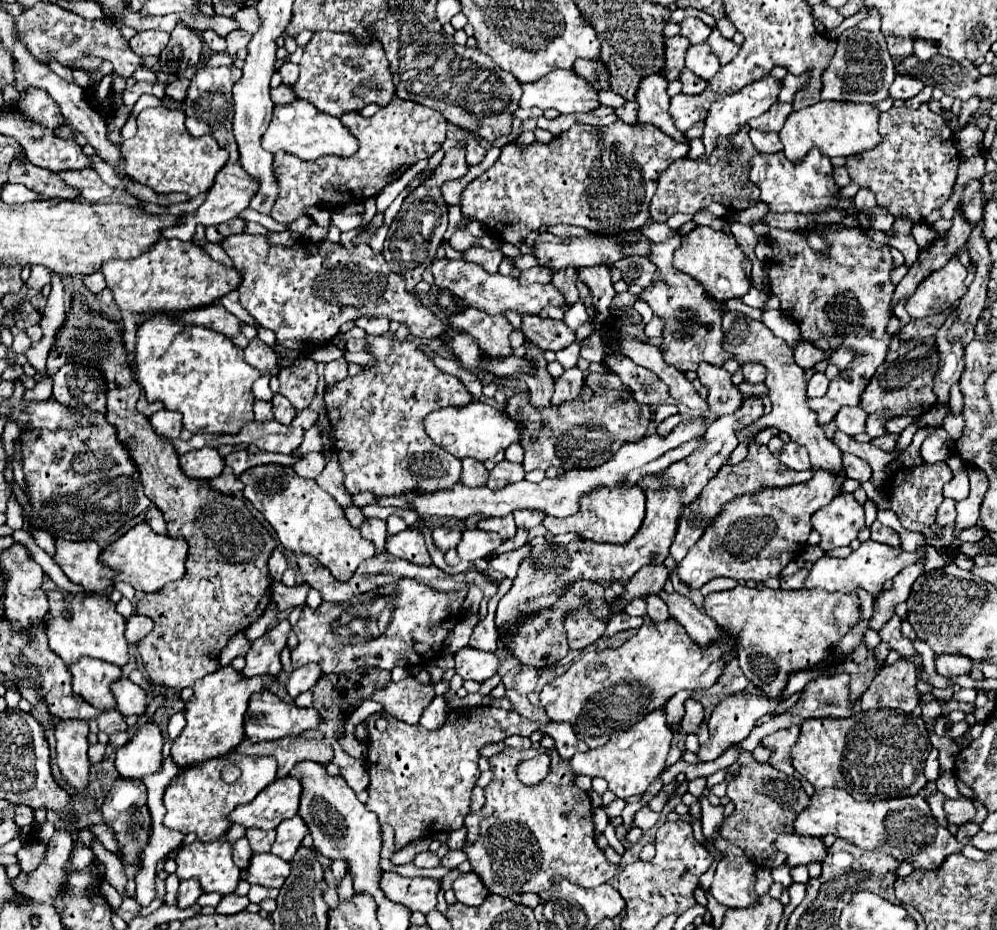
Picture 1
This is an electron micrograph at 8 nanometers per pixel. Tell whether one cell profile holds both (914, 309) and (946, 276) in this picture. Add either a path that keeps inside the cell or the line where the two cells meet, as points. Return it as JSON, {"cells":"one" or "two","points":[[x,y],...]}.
{"cells":"one","points":[[942,284]]}

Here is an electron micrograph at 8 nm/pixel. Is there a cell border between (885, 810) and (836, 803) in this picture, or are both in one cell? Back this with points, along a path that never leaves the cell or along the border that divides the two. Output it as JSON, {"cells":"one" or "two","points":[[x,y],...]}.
{"cells":"one","points":[[860,811]]}

